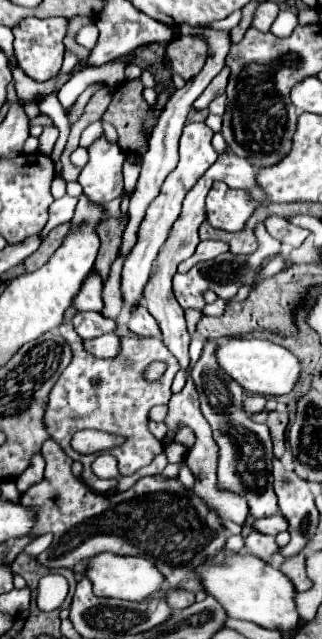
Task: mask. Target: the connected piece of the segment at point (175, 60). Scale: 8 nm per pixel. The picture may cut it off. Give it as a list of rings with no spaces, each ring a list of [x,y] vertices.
[[[176,36],[174,40],[168,42],[166,56],[170,68],[176,74],[186,76],[186,80],[190,80],[204,66],[208,58],[208,44],[200,36]]]

